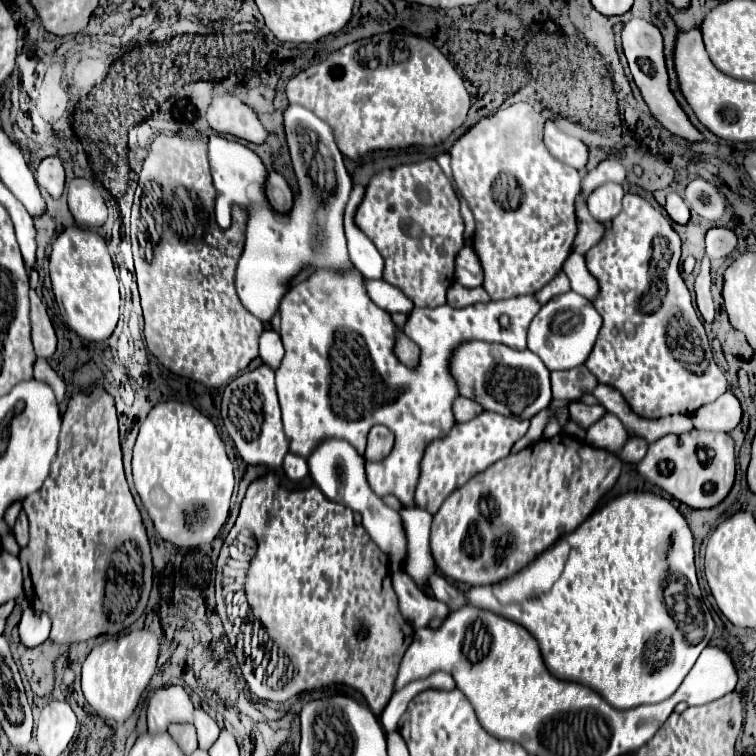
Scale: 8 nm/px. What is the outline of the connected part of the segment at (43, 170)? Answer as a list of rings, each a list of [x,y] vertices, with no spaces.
[[[58,155],[42,159],[36,169],[36,183],[38,187],[46,189],[54,199],[60,199],[64,191],[64,167]]]

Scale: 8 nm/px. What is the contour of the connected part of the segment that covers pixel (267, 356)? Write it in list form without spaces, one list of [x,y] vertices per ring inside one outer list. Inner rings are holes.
[[[264,331],[260,337],[260,359],[276,371],[280,367],[282,357],[284,357],[284,347],[280,335],[272,331]]]

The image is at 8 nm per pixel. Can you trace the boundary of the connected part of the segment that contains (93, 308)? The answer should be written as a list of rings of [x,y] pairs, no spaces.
[[[72,225],[54,241],[50,253],[50,279],[56,303],[66,325],[88,341],[104,341],[112,335],[120,315],[118,277],[106,241],[90,229]]]

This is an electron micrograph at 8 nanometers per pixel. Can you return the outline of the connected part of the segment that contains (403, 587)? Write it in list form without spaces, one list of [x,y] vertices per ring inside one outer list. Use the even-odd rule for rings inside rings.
[[[404,571],[394,575],[394,589],[400,599],[400,611],[414,629],[428,626],[432,617],[448,615],[448,607],[438,599],[424,595]]]

